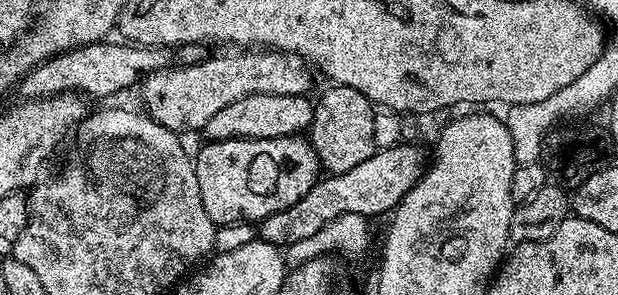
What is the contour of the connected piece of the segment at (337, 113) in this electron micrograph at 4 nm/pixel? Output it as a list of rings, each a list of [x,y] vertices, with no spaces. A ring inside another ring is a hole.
[[[332,84],[320,97],[315,97],[310,143],[325,173],[340,176],[346,170],[366,162],[366,158],[378,151],[374,142],[375,113],[376,108],[372,101],[366,98],[366,94],[350,86]]]

